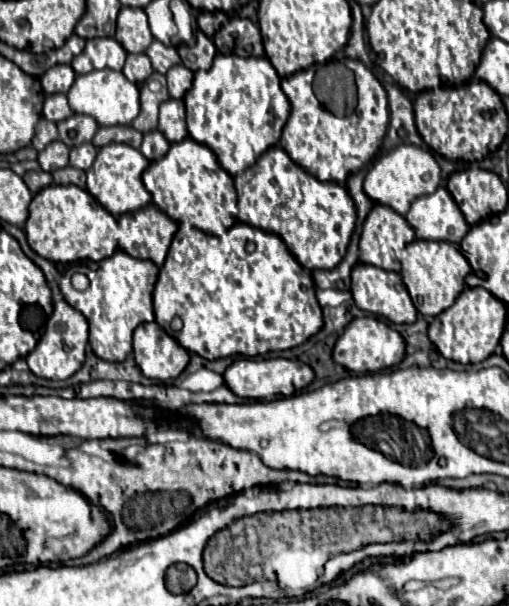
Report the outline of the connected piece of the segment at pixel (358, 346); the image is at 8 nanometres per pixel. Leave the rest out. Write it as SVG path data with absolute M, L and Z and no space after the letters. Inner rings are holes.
M374 316L354 318L344 328L344 332L338 336L338 340L332 348L332 360L336 364L344 366L346 370L352 370L352 372L378 372L378 370L396 366L396 364L402 362L404 354L406 352L404 352L402 336Z

